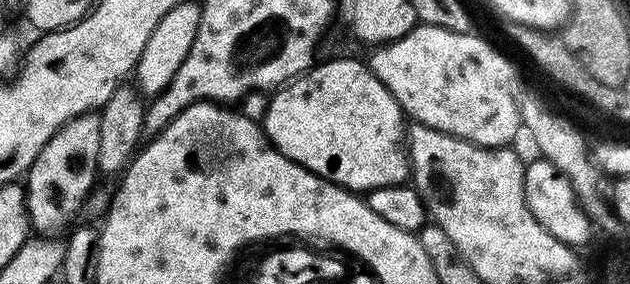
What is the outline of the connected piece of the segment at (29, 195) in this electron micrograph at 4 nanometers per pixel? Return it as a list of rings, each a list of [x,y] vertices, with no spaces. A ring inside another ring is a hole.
[[[96,112],[80,114],[77,118],[72,118],[38,152],[34,164],[28,169],[26,175],[26,189],[24,199],[28,205],[28,221],[31,229],[40,236],[55,235],[62,226],[66,225],[72,217],[80,210],[80,205],[85,205],[86,199],[93,193],[92,185],[96,182],[96,174],[100,170],[98,164],[98,148],[100,147],[100,115]]]

